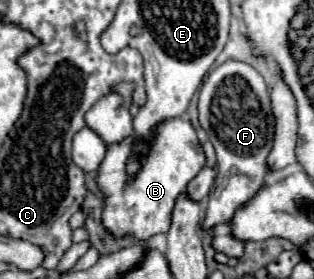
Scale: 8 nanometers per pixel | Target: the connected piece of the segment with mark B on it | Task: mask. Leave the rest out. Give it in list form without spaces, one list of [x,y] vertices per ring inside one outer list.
[[[170,118],[158,124],[148,156],[142,158],[140,172],[134,178],[128,178],[124,172],[124,164],[130,156],[130,140],[132,138],[126,138],[120,144],[108,146],[106,158],[98,170],[98,186],[106,196],[102,220],[104,226],[116,236],[132,234],[145,246],[165,253],[166,232],[172,224],[172,208],[176,204],[176,196],[180,196],[180,192],[186,190],[188,182],[206,166],[206,156],[192,124],[182,118]]]

